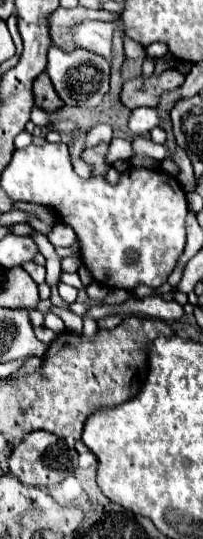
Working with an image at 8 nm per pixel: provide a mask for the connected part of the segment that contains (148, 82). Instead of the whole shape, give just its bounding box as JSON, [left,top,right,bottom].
[121,69,185,109]

